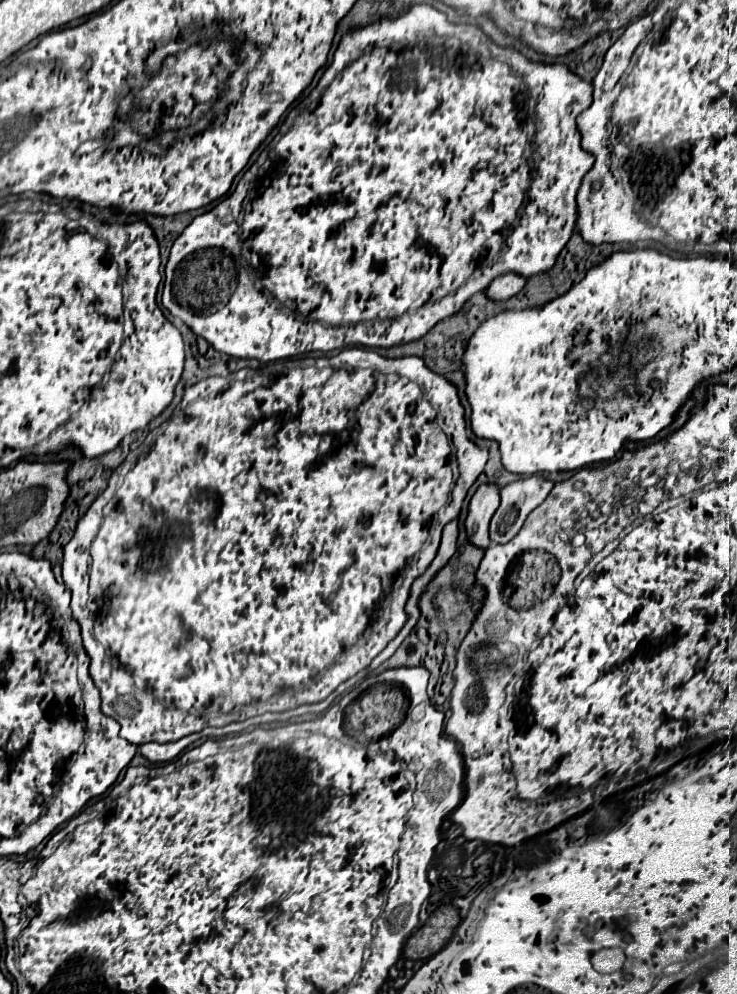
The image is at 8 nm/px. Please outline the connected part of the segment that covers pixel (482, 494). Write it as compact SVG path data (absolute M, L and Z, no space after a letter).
M485 483L469 501L469 513L465 519L465 531L469 543L479 549L489 547L489 521L499 507L499 487Z

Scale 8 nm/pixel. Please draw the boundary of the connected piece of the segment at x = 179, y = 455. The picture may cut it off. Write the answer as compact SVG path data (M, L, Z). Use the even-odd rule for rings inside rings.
M349 346L323 359L287 359L259 369L243 368L225 377L207 377L187 387L165 431L139 455L127 474L119 475L118 469L112 473L106 490L79 519L73 539L63 549L62 578L71 592L72 617L81 625L83 647L91 657L91 677L101 691L101 711L121 725L121 737L133 745L151 741L169 743L197 733L205 725L223 727L267 711L279 713L305 703L317 703L337 689L337 685L365 669L407 623L405 603L411 583L429 567L443 527L459 515L467 489L487 463L487 451L467 439L464 413L457 389L441 375L429 371L423 359L389 359L362 346ZM451 455L455 455L459 470L453 493ZM90 545L93 569L87 574Z

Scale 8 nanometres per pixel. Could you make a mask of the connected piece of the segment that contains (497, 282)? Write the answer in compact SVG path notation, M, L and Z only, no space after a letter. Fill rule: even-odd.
M503 273L493 279L493 283L487 287L487 297L489 299L509 299L515 293L519 293L525 285L525 277L517 273Z

